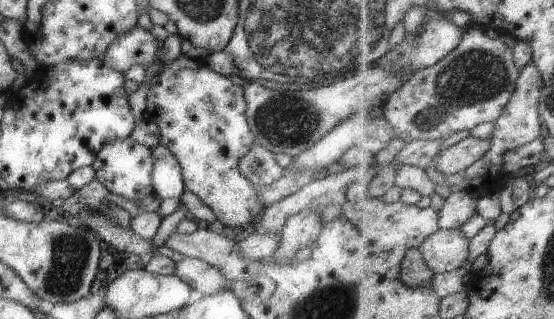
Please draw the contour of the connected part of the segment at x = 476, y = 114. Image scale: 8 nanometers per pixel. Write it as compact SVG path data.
M470 27L461 44L435 66L419 69L384 104L384 117L393 125L397 137L406 143L414 140L445 139L461 130L471 130L481 122L497 122L504 114L520 78L520 68L514 59L514 49L500 38L489 38L483 28Z

